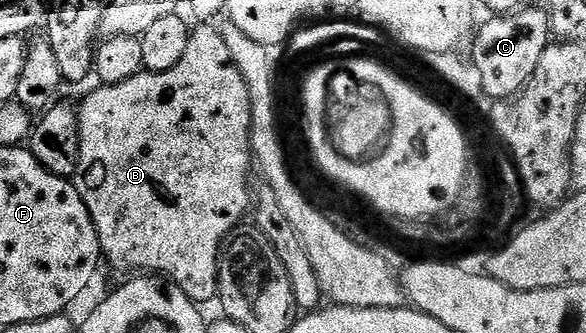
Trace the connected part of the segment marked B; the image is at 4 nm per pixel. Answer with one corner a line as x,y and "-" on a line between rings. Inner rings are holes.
200,24
189,33
188,43
186,44
186,53
183,54
182,60
178,60
178,64
174,64
174,68
170,68
166,72
141,72
130,76
130,80
122,80
122,84
114,84
113,86
105,86
103,84
97,85
97,90
93,94
88,94
84,98
84,103
79,103
78,113
80,116
80,159
78,160
78,168
74,175
74,181
78,192
82,196
82,200
86,204
86,208
90,212
90,216
94,220
96,225
96,231
98,232
98,240
100,241
100,249
103,257
112,266
117,266
120,270
132,270
128,272
155,272
160,276
167,276
176,285
182,288
182,292
186,292
186,296
191,302
197,304
205,304
215,299
218,295
218,268
220,267
220,247
224,245
224,238
227,234
235,230
237,226
241,225
245,221
244,218
244,205
246,207
250,202
250,186
248,188
248,173
254,170
254,159
252,157
252,143
250,141
250,135
252,132
252,109
250,108
250,92
248,91
248,85
246,80
242,80
242,72
238,72
238,68
232,62
230,56
230,48
226,48
226,40
223,33
219,29
215,30
215,25
212,24

